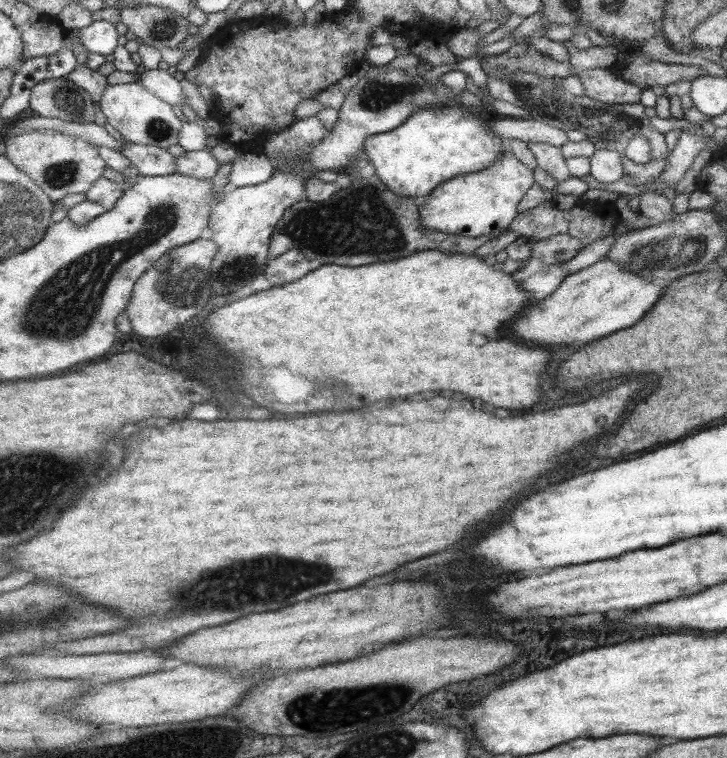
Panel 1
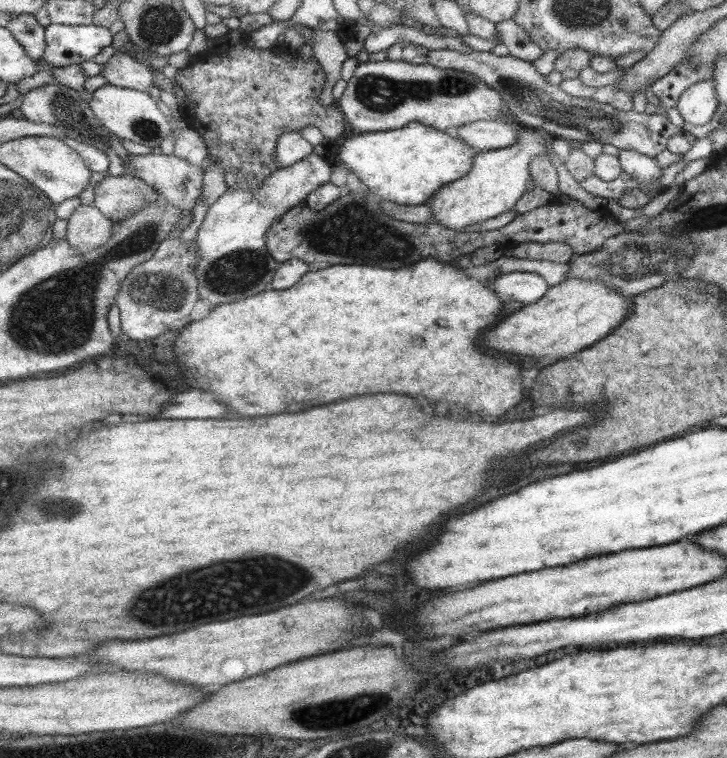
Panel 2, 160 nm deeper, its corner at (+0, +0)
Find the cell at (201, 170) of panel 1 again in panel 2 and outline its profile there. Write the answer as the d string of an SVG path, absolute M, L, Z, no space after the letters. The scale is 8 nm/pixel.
M128 153L127 161L124 163L123 174L135 175L147 184L156 188L161 195L164 195L173 205L180 206L181 209L191 211L195 208L197 200L202 196L204 185L205 169L201 166L193 166L190 162L175 156L167 154L149 154L139 155Z

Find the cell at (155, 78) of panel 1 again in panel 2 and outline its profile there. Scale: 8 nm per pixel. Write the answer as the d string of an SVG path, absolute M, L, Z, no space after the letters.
M128 52L116 53L105 64L103 77L108 84L121 88L151 92L155 86L155 74L150 66L131 58Z

